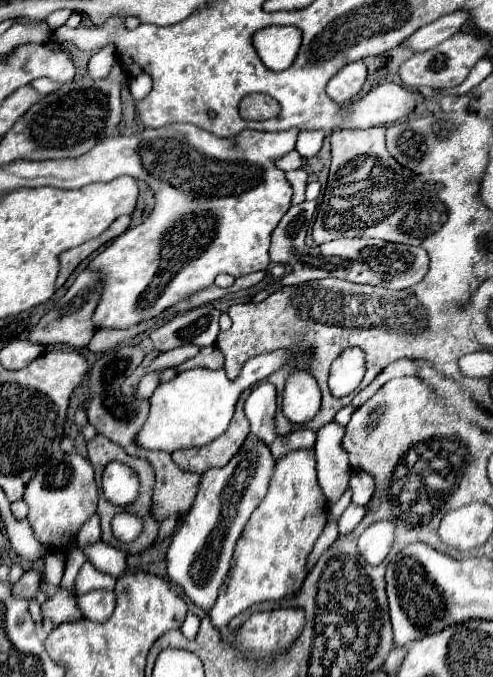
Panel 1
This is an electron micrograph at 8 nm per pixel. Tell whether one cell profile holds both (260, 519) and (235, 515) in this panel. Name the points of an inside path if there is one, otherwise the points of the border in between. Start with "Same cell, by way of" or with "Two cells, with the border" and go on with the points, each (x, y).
Two cells, with the border (219, 593), (231, 567), (231, 560), (237, 540), (245, 529), (251, 514), (267, 495), (269, 484), (275, 471), (276, 459)

